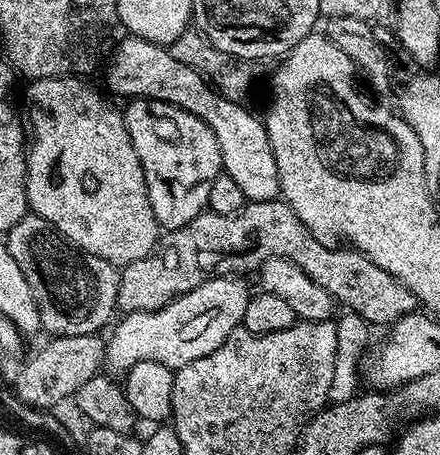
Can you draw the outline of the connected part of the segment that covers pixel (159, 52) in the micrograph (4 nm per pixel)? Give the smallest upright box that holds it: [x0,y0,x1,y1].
[107,36,280,202]

